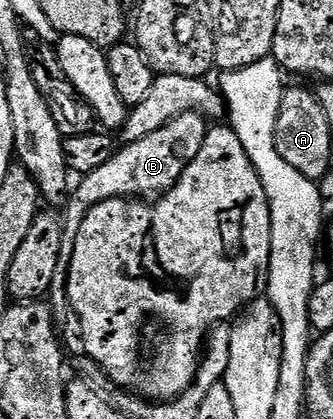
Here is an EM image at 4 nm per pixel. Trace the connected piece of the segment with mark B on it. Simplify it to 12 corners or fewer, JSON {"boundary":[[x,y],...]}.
{"boundary":[[182,113],[124,143],[75,184],[50,292],[69,310],[74,241],[107,199],[163,195],[198,157],[209,120]]}

